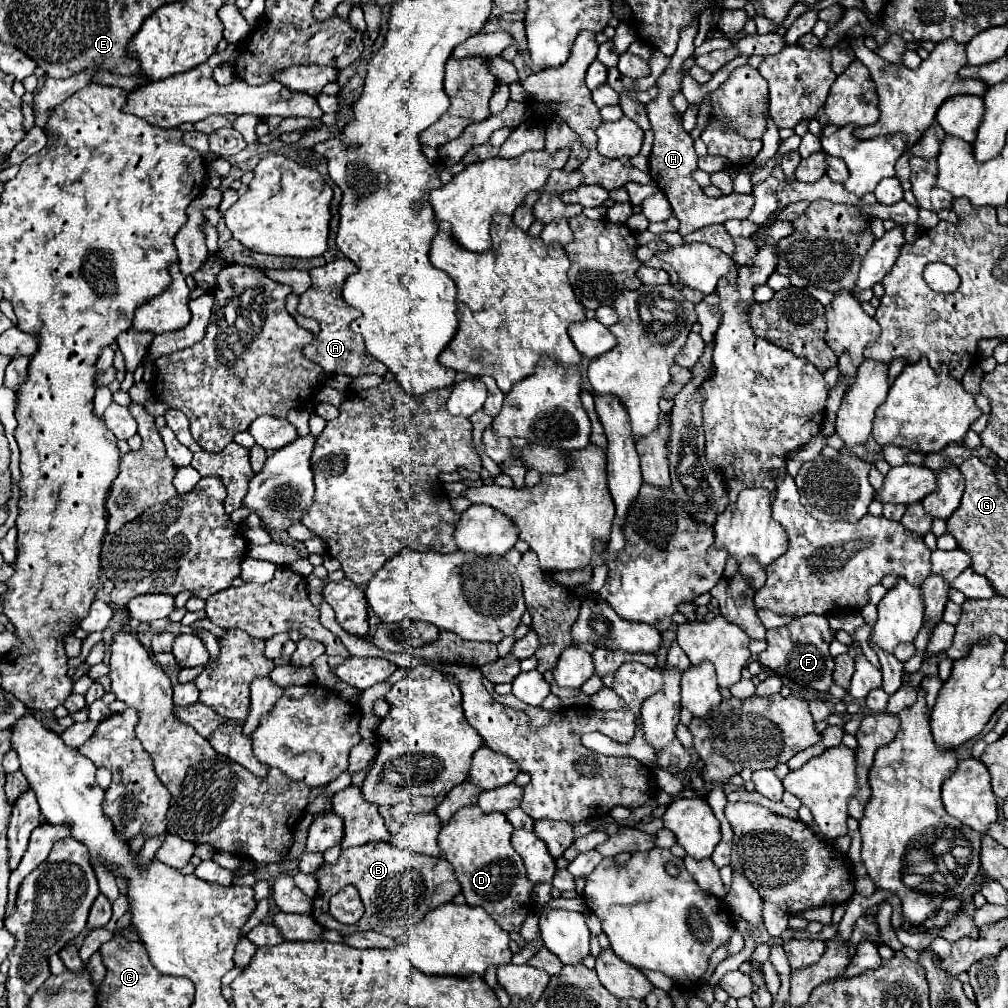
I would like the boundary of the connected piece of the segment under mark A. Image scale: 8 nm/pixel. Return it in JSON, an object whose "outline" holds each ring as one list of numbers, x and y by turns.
{"outline":[[343,258,343,260,333,260,321,268,313,268,309,274,311,274,311,288,301,294,299,298,299,308,297,312,301,316,309,316,309,318,315,318,321,326,321,332,315,336,315,340,311,344,307,344,307,348,303,348,303,356,307,356,307,360,319,364,325,372,329,374,349,374,349,376,361,376,361,374,377,374,377,376,385,376,387,374,387,366,385,364,379,364,379,360,375,360,367,350,365,350,365,344,363,344,363,338,355,332,351,332,349,324,361,316,359,310,351,308,343,296,341,296,341,290,343,290,343,284,347,280,349,274,357,272,357,266]]}

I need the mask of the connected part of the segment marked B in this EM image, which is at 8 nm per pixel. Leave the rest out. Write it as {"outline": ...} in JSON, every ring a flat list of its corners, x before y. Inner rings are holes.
{"outline":[[373,842,355,848,341,850,341,856,335,864,323,862,321,868,315,870,315,880,319,882,319,890,313,898,311,916,329,930,337,930,339,934,351,934,359,930,375,930,389,938,403,936,411,926,415,926,429,910,447,904,461,892,459,882,455,880,455,872,445,858,433,858,423,854,413,854,411,850,397,848,389,842],[353,884,363,900,365,914,361,922,353,926,345,926,329,914,329,900,337,894,337,890]]}

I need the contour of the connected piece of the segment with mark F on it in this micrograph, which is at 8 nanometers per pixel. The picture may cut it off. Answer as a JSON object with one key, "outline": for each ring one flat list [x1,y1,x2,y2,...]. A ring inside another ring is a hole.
{"outline":[[817,614,799,616,789,626,767,630,767,650,759,654,759,662,799,686,829,692,829,686,833,684,833,666,835,666,829,654,831,640,833,632,825,616]]}

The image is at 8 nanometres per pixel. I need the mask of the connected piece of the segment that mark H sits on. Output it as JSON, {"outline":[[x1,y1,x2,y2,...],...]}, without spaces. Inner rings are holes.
{"outline":[[697,20,687,24,687,28,683,28,677,52,673,54,671,64,667,66,667,70,659,76,659,96,647,104,647,114,649,114,649,120,651,120,651,128,655,132,653,152,649,156,649,174,651,174,653,182,659,186,659,190,671,202,673,214,681,222,681,228,679,228,681,236,685,236,689,232,695,232,695,230,699,230,703,226,719,224,719,222,725,222,725,220,731,220,731,218,743,220,743,218,749,216,749,212,753,208,753,196,751,194,735,194,733,192,729,196,709,198,709,196,703,194,701,186,691,178,691,172,697,168,697,154,695,154,695,148,693,148,693,138,683,130,681,116,675,110,675,106,671,104,671,98,677,92,681,92,681,80,683,80,681,64,695,50,693,40,697,36,697,30,699,30,699,22]]}

